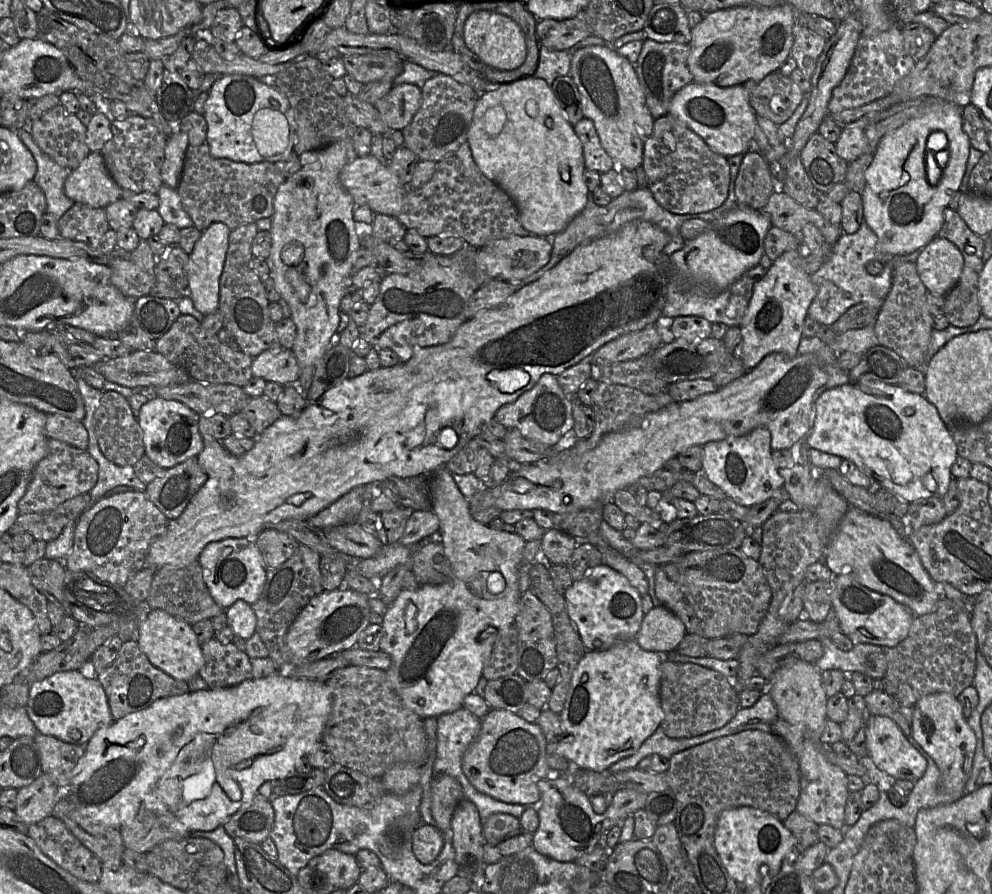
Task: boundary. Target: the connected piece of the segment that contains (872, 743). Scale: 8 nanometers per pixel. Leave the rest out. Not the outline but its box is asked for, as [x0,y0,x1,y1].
[864,715,927,783]

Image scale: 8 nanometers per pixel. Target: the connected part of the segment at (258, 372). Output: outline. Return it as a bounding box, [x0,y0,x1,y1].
[251,348,300,386]

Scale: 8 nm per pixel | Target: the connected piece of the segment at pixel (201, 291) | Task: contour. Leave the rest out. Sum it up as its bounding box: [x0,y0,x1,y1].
[187,223,231,315]

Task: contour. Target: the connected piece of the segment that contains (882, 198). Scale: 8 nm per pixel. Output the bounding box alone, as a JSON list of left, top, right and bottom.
[862,100,970,257]

